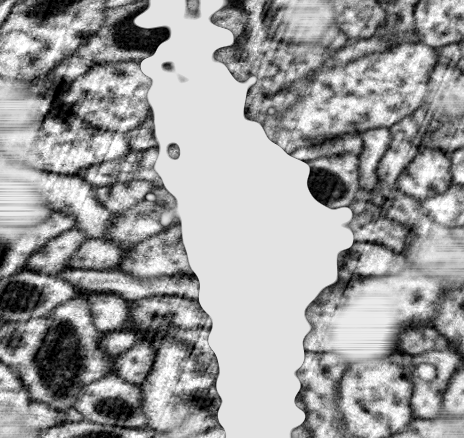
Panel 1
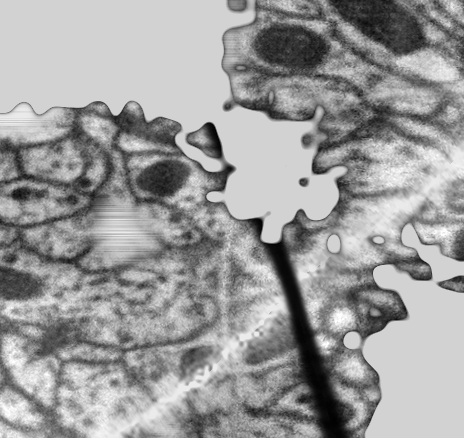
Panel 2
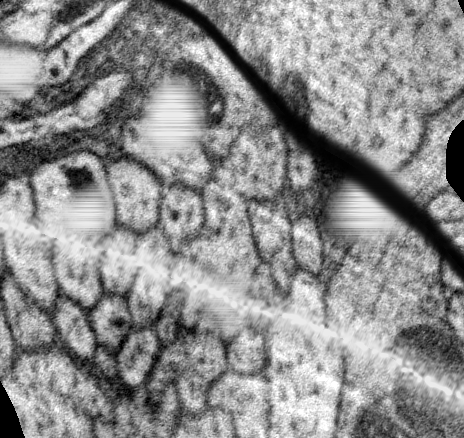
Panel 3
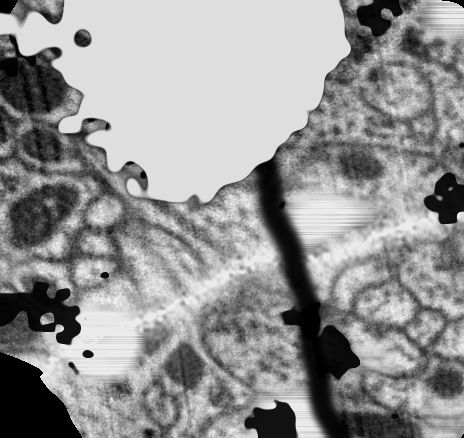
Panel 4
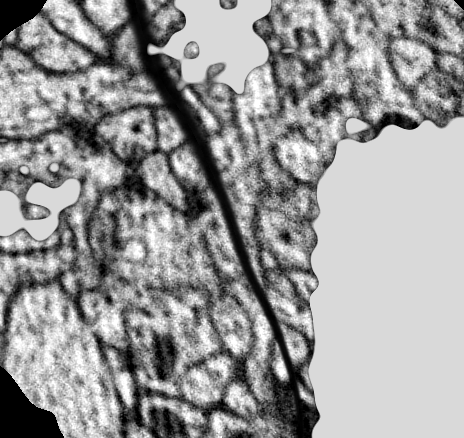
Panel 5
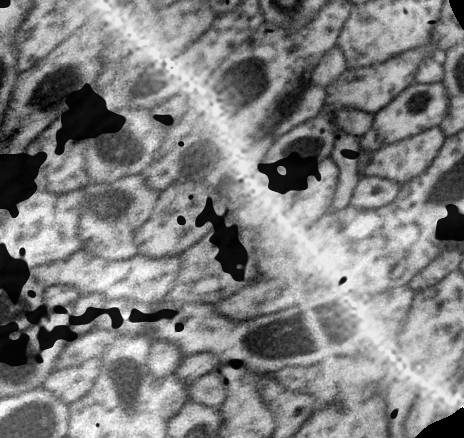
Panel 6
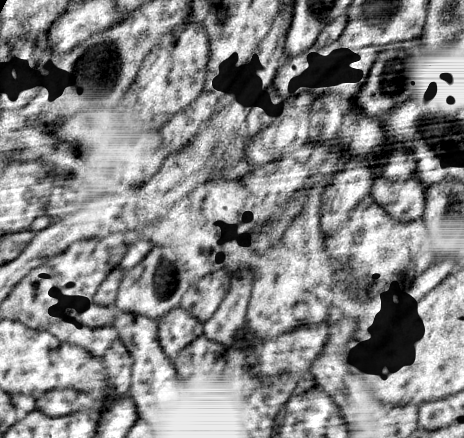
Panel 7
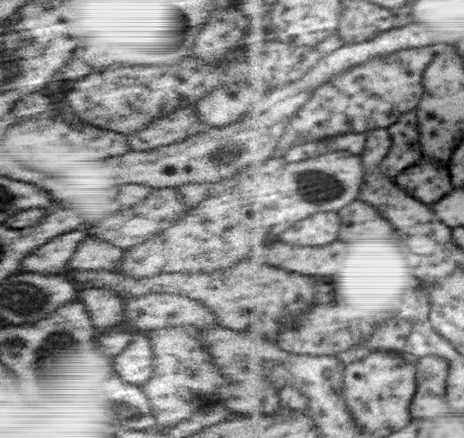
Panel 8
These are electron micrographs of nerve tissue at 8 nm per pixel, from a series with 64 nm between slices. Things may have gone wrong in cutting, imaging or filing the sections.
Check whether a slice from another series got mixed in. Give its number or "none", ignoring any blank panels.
3

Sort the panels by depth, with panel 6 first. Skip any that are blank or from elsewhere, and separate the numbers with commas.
6, 2, 4, 1, 8, 7, 5

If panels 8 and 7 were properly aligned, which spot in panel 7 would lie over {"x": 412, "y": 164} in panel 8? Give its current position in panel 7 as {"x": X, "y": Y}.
{"x": 100, "y": 355}

